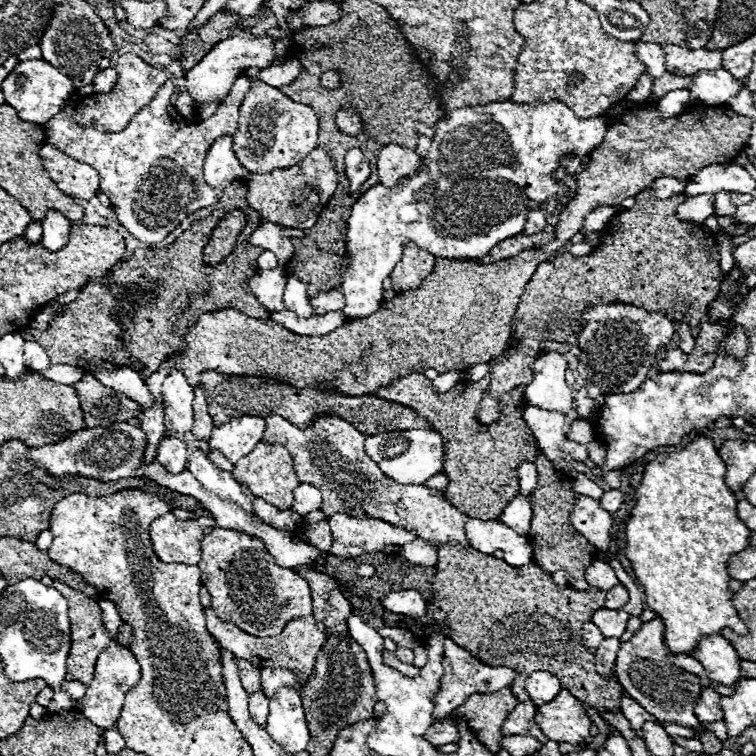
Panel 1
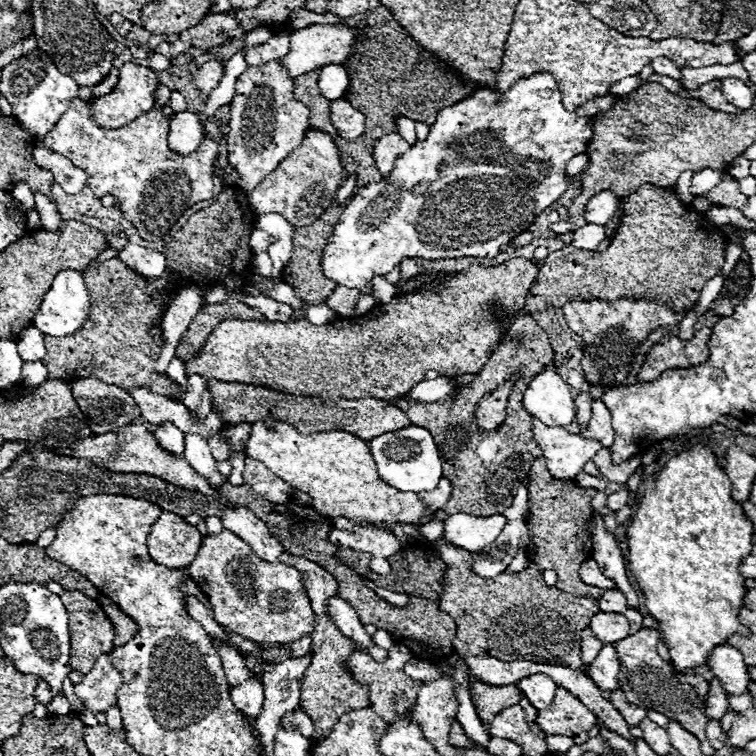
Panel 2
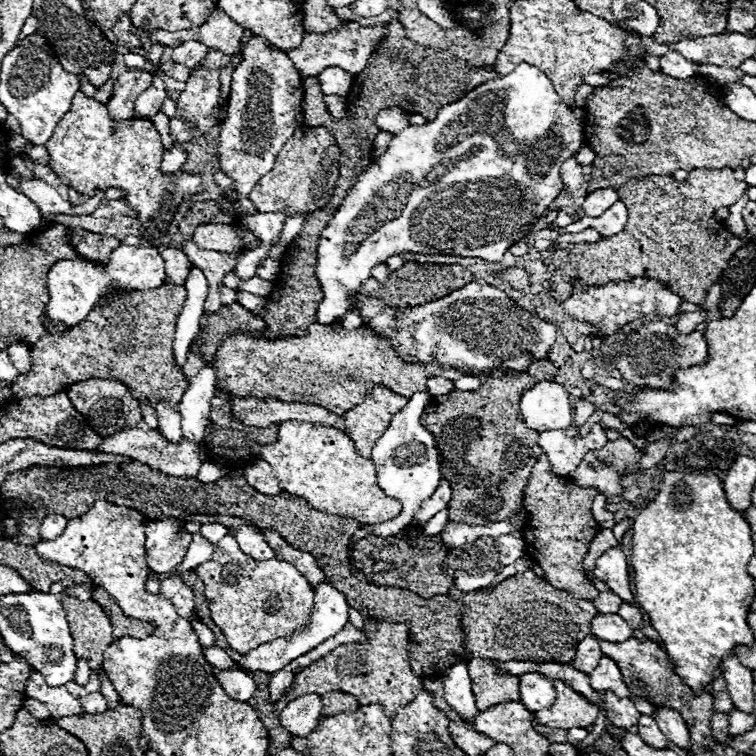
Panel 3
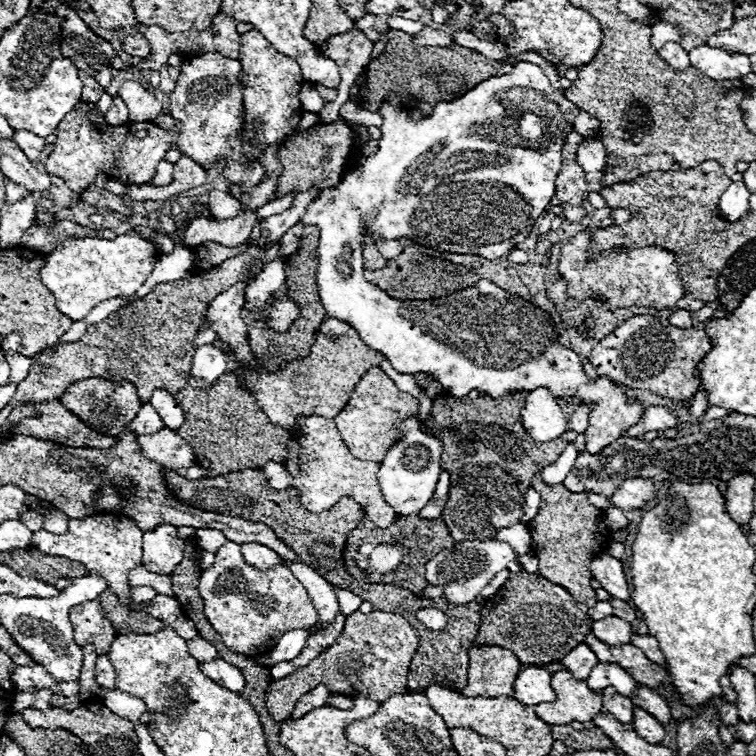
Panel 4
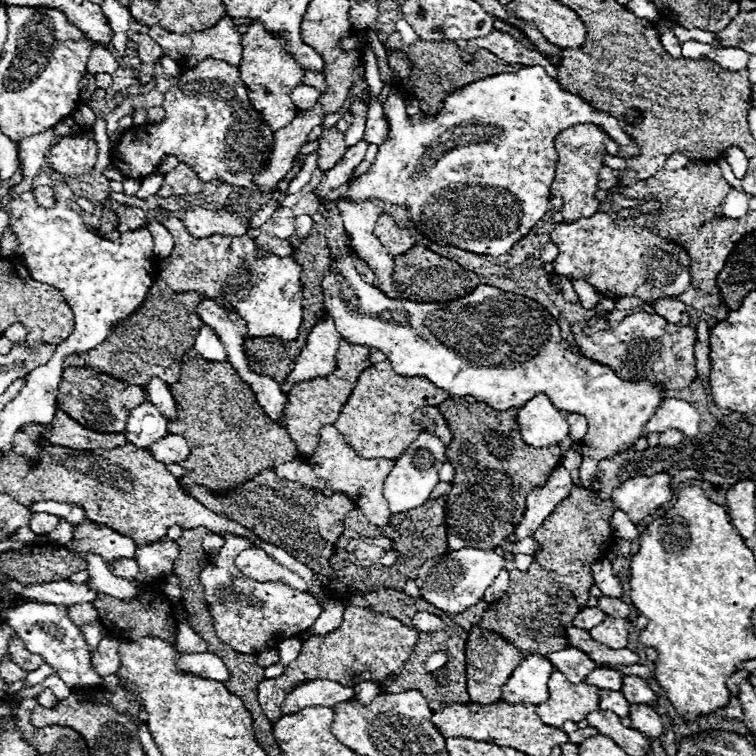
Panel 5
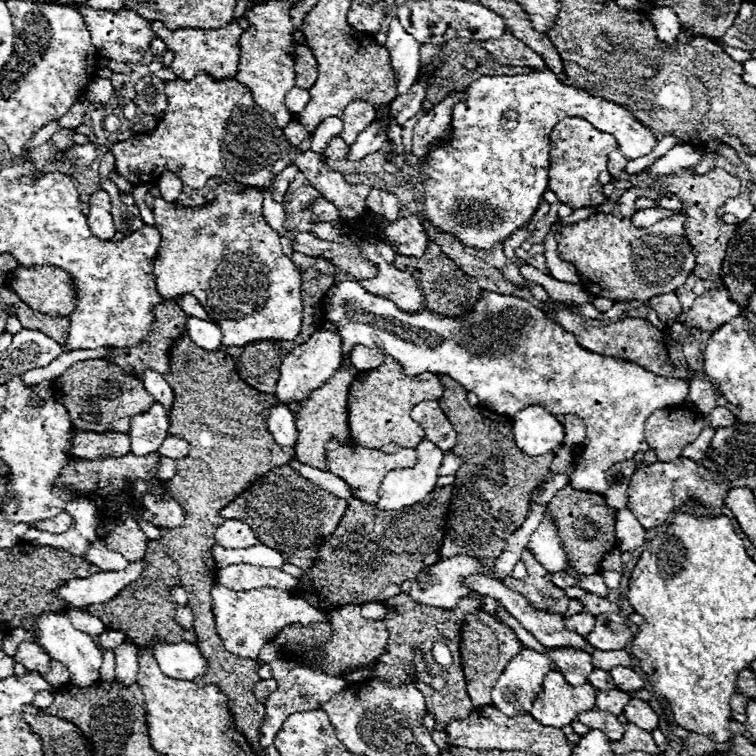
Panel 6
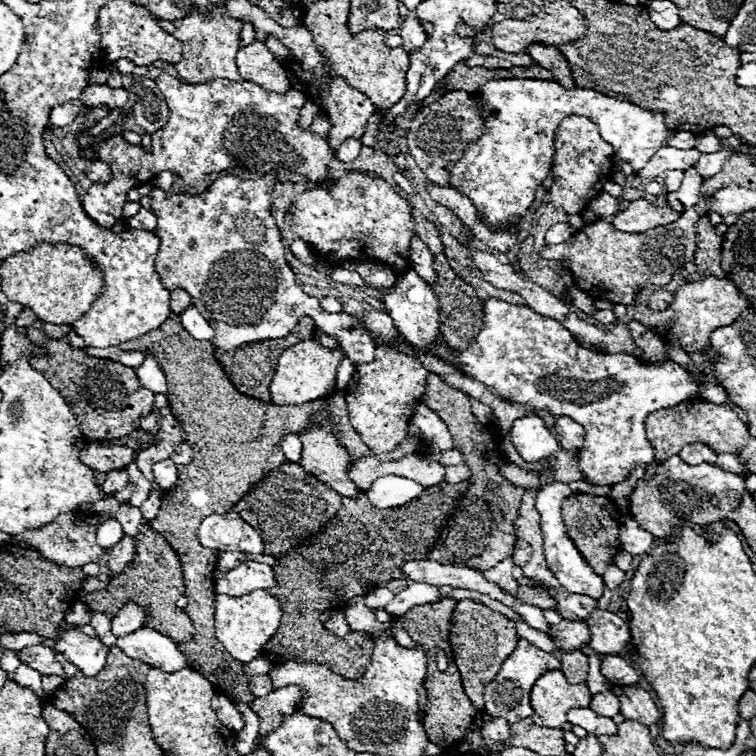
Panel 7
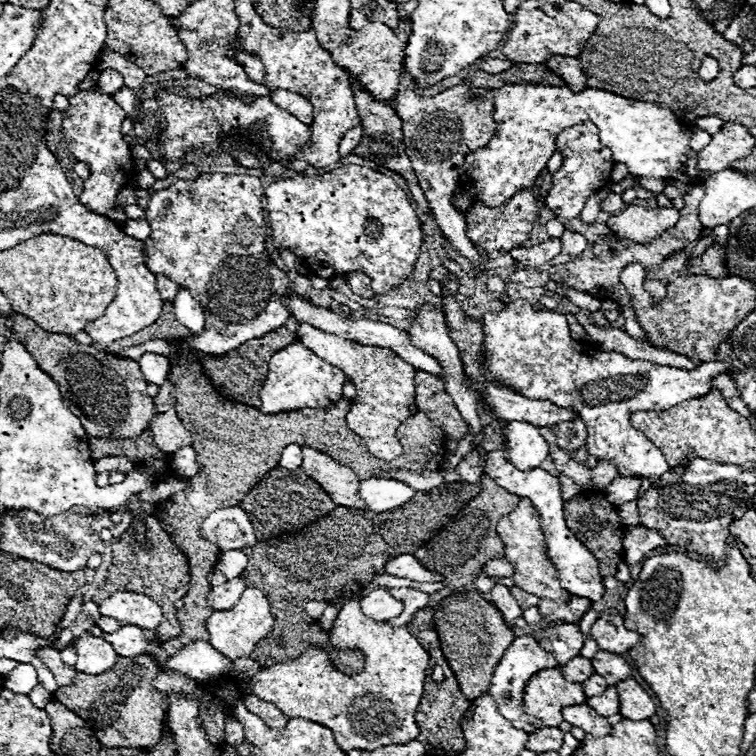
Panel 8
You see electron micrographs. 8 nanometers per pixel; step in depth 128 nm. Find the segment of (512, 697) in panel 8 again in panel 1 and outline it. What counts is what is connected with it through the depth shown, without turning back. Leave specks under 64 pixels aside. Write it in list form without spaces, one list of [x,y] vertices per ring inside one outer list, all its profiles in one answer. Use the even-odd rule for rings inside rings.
[[[536,670],[526,678],[526,690],[534,702],[534,706],[544,706],[552,702],[552,698],[562,690],[560,680],[544,670]]]

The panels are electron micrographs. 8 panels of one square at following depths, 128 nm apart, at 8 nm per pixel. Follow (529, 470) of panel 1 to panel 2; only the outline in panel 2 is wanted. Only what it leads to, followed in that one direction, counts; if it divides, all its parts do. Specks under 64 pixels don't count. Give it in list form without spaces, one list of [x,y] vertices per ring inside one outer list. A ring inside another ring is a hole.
[[[528,478],[524,480],[524,484],[518,488],[518,494],[514,496],[514,502],[510,508],[504,510],[504,516],[506,520],[514,520],[514,518],[526,518],[528,516],[528,494],[526,494],[526,488],[528,488]]]

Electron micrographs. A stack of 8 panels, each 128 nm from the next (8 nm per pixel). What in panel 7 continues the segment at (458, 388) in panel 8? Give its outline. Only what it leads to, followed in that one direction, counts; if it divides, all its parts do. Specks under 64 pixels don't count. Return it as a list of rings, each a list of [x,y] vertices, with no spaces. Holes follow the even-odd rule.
[[[408,270],[402,274],[396,284],[392,286],[392,292],[382,296],[382,304],[390,310],[390,316],[394,318],[394,324],[398,326],[398,332],[410,340],[414,346],[430,346],[438,342],[440,336],[440,306],[434,290],[426,286],[426,282],[414,272]],[[456,448],[442,452],[440,464],[442,464],[444,468],[448,468],[448,466],[456,466],[456,464],[462,464],[462,462],[464,462],[464,458],[462,458],[462,452],[460,452],[460,450],[456,450]]]

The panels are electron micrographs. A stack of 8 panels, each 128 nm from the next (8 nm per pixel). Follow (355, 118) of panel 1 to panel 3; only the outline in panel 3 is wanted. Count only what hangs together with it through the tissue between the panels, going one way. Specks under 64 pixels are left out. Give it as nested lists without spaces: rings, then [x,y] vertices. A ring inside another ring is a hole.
[[[324,94],[324,102],[326,102],[326,106],[328,106],[328,110],[330,110],[330,114],[334,116],[334,118],[346,118],[346,98],[340,98],[340,96],[326,96]]]

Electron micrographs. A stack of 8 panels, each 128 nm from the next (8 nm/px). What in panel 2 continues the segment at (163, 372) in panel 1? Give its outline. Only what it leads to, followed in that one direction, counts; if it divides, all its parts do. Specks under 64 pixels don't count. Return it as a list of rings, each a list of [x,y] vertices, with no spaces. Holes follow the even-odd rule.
[[[182,286],[182,290],[178,290],[176,298],[170,302],[168,312],[162,320],[162,328],[164,328],[164,338],[166,338],[166,346],[162,348],[162,354],[156,362],[156,370],[164,372],[170,364],[170,360],[176,354],[176,346],[180,342],[180,336],[188,330],[192,318],[198,314],[200,310],[200,296],[192,286]]]

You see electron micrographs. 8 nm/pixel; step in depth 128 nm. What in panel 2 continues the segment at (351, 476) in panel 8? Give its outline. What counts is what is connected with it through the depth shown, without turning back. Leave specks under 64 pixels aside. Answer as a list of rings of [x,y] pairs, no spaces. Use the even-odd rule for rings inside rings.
[[[512,258],[500,266],[470,266],[464,272],[458,272],[454,276],[448,276],[444,282],[444,288],[440,294],[434,292],[432,288],[422,290],[418,294],[406,294],[406,296],[396,296],[392,302],[388,304],[376,304],[370,312],[362,314],[360,318],[340,318],[334,320],[330,324],[324,326],[314,326],[306,320],[294,320],[294,322],[252,322],[252,320],[224,320],[220,322],[214,332],[208,336],[208,342],[204,344],[200,356],[196,356],[192,362],[186,362],[186,374],[200,374],[204,380],[220,380],[220,382],[240,382],[240,384],[254,384],[254,386],[266,386],[278,392],[286,392],[292,396],[316,396],[316,398],[334,398],[336,400],[362,400],[362,398],[378,398],[378,400],[390,400],[390,398],[400,398],[402,394],[408,394],[416,384],[420,384],[424,380],[424,374],[428,370],[436,370],[440,376],[460,376],[460,374],[478,374],[482,370],[482,366],[488,362],[490,354],[494,352],[494,348],[500,344],[500,332],[508,326],[506,322],[514,316],[514,312],[524,308],[530,284],[534,284],[538,276],[538,268],[526,260],[526,258]],[[494,302],[500,302],[502,308],[506,310],[504,314],[504,324],[498,324],[498,318],[494,318],[492,314],[492,306]]]

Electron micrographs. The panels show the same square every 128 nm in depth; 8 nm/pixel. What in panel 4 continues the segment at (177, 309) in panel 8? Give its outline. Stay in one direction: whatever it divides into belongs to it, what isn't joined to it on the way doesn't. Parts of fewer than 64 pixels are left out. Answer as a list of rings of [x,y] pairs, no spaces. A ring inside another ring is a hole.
[[[216,342],[202,344],[196,348],[194,360],[192,360],[192,376],[202,386],[210,386],[220,374],[224,374],[228,368],[228,356],[218,348]]]

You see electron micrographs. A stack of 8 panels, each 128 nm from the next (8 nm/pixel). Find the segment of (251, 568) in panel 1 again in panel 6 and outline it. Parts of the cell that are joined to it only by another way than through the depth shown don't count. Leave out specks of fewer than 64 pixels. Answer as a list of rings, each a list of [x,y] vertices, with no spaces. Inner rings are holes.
[[[234,518],[224,520],[224,524],[214,530],[214,540],[218,546],[226,548],[247,548],[259,543],[254,530]],[[214,584],[212,606],[214,606],[214,618],[216,618],[216,632],[218,632],[224,648],[240,658],[250,658],[250,660],[256,660],[262,646],[266,642],[272,642],[276,638],[276,632],[280,632],[284,626],[326,620],[324,614],[318,612],[316,608],[312,608],[306,600],[290,596],[288,592],[276,590],[276,588],[234,592],[220,584]]]

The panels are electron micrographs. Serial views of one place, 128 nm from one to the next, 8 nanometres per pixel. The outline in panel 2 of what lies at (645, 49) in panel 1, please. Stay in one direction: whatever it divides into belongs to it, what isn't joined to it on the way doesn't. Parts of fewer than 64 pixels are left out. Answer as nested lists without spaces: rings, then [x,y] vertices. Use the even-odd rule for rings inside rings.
[[[654,58],[652,62],[652,68],[656,74],[662,74],[662,76],[670,76],[674,80],[682,80],[682,66],[670,62],[670,58]]]

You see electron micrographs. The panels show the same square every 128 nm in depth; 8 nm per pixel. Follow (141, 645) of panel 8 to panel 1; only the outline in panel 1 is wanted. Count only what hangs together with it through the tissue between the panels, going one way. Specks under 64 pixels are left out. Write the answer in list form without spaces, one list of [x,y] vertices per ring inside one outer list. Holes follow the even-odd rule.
[[[262,692],[250,694],[248,696],[248,706],[250,706],[250,716],[254,718],[254,722],[258,726],[266,726],[266,718],[268,718],[268,698]]]

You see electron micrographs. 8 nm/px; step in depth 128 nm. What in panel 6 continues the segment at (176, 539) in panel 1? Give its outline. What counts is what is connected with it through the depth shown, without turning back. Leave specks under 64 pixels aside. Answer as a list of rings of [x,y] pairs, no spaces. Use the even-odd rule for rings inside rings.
[[[144,560],[128,564],[120,572],[98,572],[88,578],[74,578],[58,588],[56,596],[70,608],[84,608],[88,604],[102,604],[114,598],[126,584],[134,582],[144,570]]]

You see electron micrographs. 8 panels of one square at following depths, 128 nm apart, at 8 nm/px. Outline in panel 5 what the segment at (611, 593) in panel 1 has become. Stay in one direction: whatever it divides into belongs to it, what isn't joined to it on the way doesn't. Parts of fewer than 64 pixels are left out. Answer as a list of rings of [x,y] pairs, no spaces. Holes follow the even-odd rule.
[[[582,608],[574,620],[572,620],[572,626],[580,628],[580,630],[592,630],[594,626],[598,626],[602,620],[606,618],[606,614],[598,608]]]

